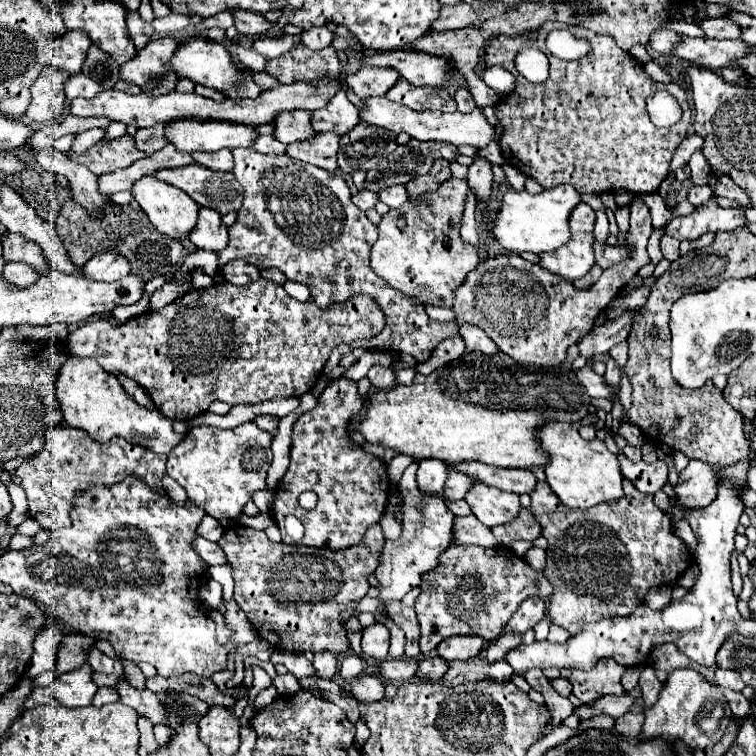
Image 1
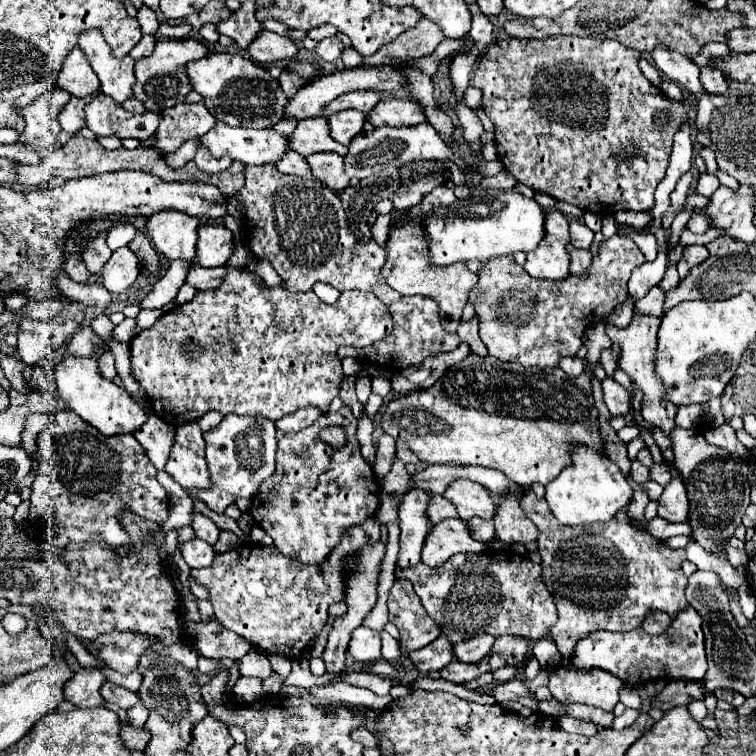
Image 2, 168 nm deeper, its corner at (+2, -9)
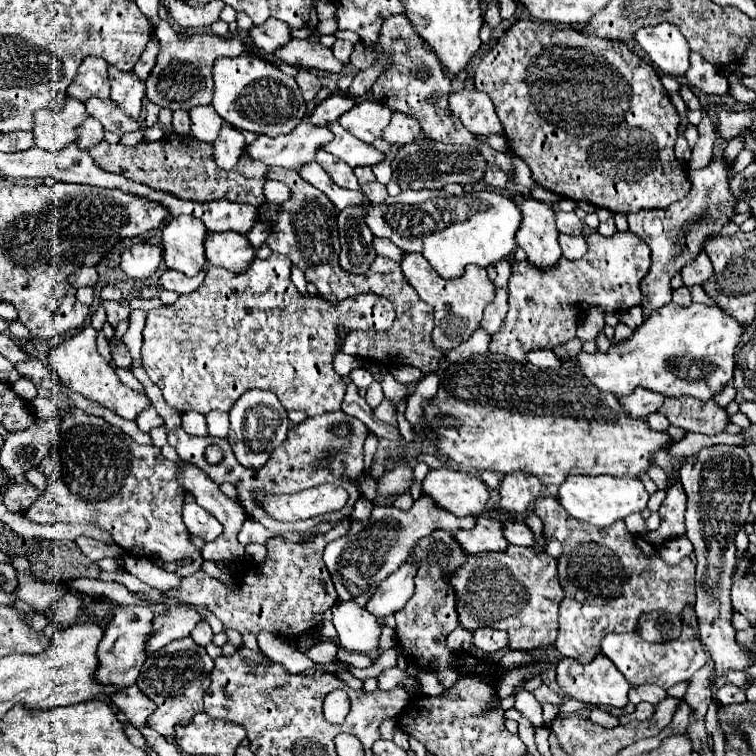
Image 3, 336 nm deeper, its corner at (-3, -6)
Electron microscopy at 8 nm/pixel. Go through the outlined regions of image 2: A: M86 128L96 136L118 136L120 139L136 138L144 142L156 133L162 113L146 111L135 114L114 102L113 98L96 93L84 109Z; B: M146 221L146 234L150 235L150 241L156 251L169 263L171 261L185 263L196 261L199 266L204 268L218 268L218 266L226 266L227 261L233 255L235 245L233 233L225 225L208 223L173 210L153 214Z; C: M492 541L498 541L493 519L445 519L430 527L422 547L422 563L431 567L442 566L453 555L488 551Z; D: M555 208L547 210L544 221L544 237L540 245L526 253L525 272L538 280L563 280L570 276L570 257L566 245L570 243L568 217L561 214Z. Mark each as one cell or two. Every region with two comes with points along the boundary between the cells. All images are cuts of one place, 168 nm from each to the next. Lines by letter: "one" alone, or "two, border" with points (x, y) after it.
A: one
B: two, border (203, 220), (197, 226), (196, 260)
C: two, border (466, 521), (465, 523), (476, 538), (489, 543)
D: one

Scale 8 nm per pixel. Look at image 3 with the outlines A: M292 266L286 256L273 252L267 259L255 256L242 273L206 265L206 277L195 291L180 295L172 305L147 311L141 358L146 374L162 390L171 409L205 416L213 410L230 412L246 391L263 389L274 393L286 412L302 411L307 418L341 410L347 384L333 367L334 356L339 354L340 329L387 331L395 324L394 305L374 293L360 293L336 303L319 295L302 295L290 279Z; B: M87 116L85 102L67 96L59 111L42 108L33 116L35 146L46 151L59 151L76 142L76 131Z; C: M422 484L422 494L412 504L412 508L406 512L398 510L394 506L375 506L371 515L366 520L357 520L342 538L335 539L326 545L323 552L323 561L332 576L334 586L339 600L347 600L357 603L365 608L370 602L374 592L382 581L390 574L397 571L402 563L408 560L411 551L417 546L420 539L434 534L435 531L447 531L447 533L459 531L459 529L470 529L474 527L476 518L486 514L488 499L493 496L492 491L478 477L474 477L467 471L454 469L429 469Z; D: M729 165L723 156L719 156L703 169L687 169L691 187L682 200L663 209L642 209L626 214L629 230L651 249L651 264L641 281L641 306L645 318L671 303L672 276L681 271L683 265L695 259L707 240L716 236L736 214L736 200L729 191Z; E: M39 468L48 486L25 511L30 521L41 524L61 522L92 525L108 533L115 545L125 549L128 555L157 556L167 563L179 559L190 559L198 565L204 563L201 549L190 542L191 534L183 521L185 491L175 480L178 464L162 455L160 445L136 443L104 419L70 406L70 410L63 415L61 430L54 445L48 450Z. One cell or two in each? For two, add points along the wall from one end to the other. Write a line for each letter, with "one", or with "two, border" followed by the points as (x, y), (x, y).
A: one
B: one
C: two, border (422, 493), (427, 494), (439, 506), (445, 507), (457, 516), (470, 515), (475, 518)
D: one
E: one

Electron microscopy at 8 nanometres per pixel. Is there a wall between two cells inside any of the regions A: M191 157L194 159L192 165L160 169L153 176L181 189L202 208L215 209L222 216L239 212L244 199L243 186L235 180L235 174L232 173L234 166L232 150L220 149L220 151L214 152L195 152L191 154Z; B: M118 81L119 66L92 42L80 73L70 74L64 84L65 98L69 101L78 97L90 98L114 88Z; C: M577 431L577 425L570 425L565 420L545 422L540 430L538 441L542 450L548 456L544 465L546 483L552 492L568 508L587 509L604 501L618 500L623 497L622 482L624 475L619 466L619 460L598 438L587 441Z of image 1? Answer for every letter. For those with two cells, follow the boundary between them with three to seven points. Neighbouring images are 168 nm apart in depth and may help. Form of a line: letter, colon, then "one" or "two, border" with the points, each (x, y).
A: two, border (194, 162), (212, 170), (231, 171)
B: one
C: one

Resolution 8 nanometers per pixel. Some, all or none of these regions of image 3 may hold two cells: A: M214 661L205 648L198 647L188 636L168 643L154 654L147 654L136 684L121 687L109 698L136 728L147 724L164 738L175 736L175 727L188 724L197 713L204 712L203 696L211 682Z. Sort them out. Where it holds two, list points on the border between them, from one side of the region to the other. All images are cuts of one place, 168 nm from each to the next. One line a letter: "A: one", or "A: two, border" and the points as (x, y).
A: two, border (136, 684), (154, 703), (154, 710), (148, 716), (147, 723)

